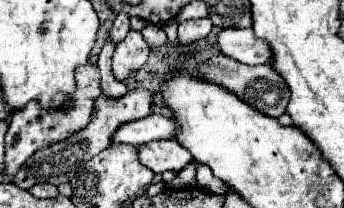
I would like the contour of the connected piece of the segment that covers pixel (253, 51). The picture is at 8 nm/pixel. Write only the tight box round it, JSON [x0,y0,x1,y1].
[216,27,270,65]

